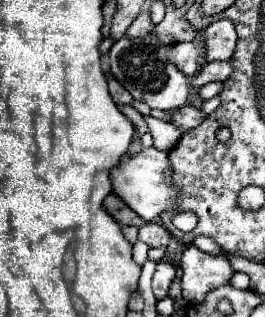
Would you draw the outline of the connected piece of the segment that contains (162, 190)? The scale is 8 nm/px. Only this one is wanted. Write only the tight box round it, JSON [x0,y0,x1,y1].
[112,148,180,222]

